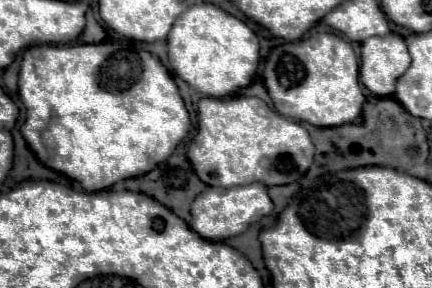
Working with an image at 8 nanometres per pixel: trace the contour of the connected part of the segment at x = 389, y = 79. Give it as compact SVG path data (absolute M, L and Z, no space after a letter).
M387 34L383 38L373 36L361 44L361 82L377 96L391 96L395 92L395 82L409 68L407 44L399 34Z

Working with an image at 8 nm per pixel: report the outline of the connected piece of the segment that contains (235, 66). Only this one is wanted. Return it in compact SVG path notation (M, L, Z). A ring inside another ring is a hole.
M193 4L177 22L167 38L169 62L173 72L191 88L213 98L225 98L251 84L259 64L259 40L255 32L237 16L215 4Z

